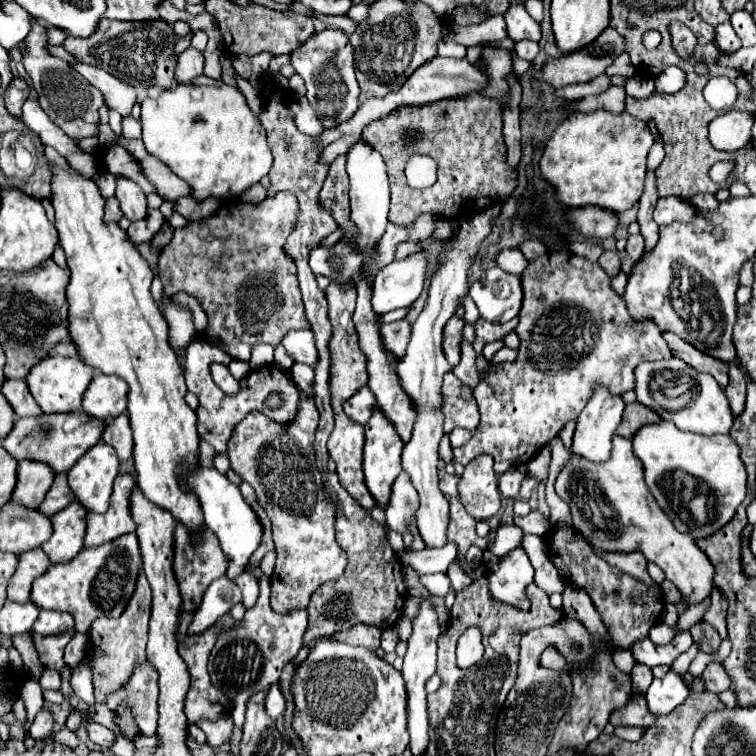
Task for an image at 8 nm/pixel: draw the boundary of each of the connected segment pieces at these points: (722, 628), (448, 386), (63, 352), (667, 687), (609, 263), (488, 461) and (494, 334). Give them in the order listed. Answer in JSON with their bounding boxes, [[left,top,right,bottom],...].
[[704,588,728,638],[444,372,480,432],[48,342,78,356],[648,670,688,716],[598,250,620,276],[458,456,500,520],[474,318,518,354]]

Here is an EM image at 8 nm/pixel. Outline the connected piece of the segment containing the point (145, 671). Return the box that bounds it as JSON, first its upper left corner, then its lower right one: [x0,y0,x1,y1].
[106,660,158,734]

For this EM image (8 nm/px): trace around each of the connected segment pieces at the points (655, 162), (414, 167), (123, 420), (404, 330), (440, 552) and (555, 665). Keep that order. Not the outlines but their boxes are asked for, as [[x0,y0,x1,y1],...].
[[648,142,664,170],[408,156,436,188],[102,414,132,462],[380,320,410,358],[400,544,456,574],[542,648,566,670]]

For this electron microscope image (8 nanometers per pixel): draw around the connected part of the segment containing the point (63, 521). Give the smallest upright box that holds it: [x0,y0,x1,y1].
[42,502,86,564]

